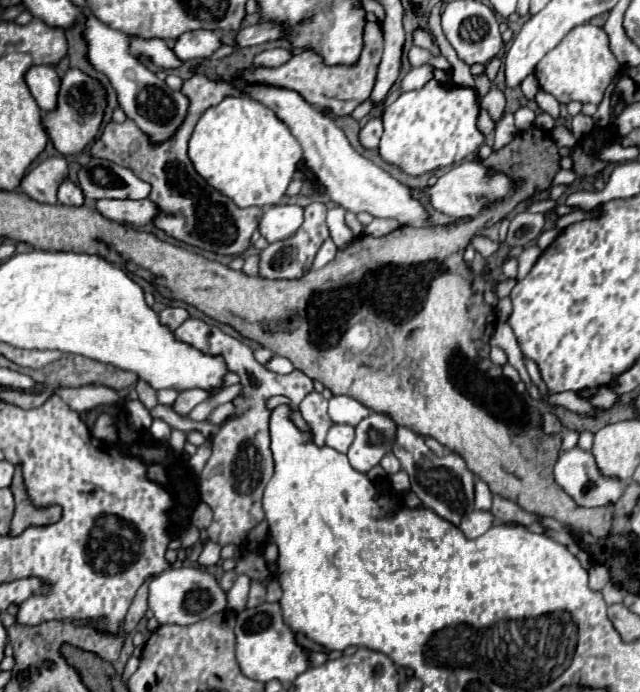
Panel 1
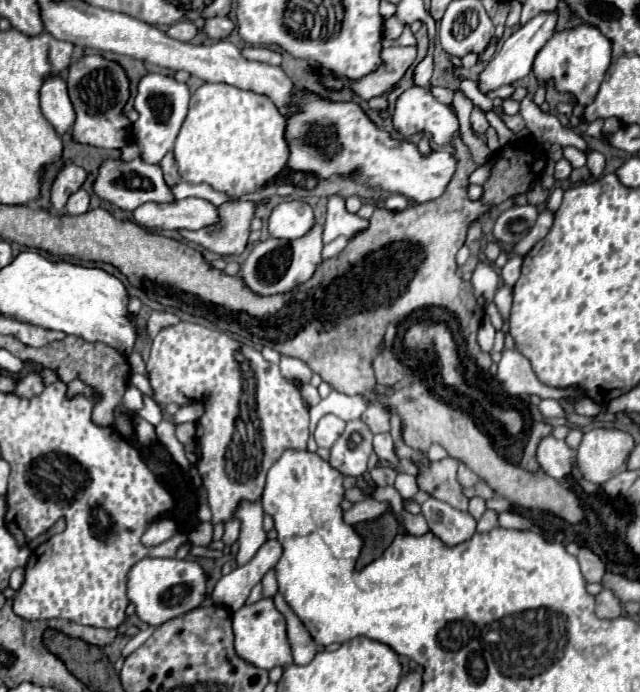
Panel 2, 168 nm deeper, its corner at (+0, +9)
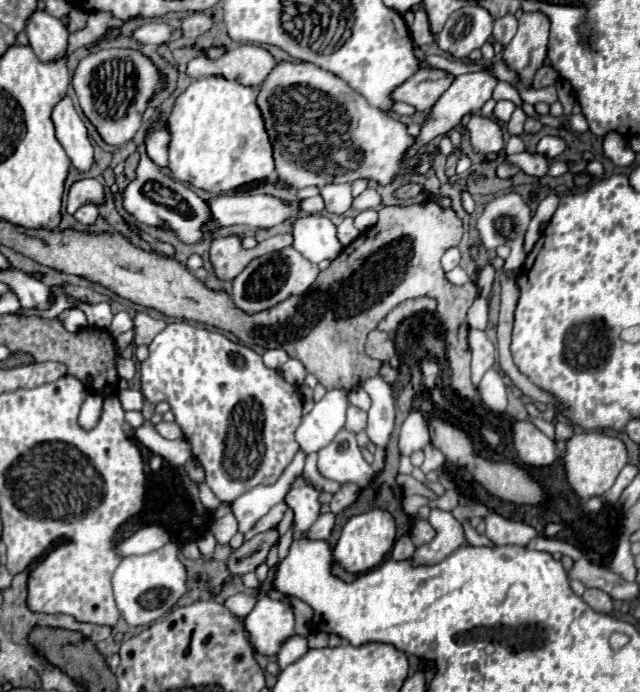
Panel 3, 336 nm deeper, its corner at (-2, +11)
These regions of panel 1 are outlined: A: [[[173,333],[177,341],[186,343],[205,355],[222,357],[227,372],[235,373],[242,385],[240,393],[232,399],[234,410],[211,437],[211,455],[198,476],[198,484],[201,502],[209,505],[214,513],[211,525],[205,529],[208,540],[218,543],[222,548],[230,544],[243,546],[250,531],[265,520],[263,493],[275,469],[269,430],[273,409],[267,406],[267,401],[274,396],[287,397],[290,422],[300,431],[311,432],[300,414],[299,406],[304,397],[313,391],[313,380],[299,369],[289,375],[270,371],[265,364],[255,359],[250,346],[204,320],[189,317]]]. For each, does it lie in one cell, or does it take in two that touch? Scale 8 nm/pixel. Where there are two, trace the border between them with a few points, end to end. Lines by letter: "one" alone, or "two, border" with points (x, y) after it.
A: one

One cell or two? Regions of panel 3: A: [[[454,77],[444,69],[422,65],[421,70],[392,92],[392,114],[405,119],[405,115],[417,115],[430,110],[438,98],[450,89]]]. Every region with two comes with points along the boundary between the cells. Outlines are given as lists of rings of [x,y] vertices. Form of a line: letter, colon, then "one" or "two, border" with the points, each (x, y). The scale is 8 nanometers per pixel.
A: two, border (394, 101), (409, 103), (418, 113)

